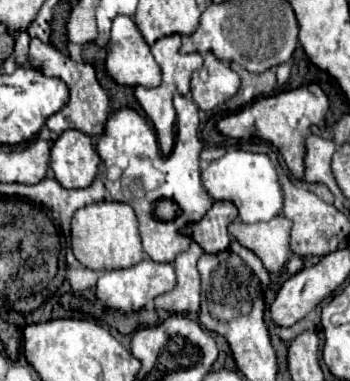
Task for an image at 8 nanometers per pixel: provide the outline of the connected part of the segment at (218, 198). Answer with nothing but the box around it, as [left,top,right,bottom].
[202,150,282,224]

